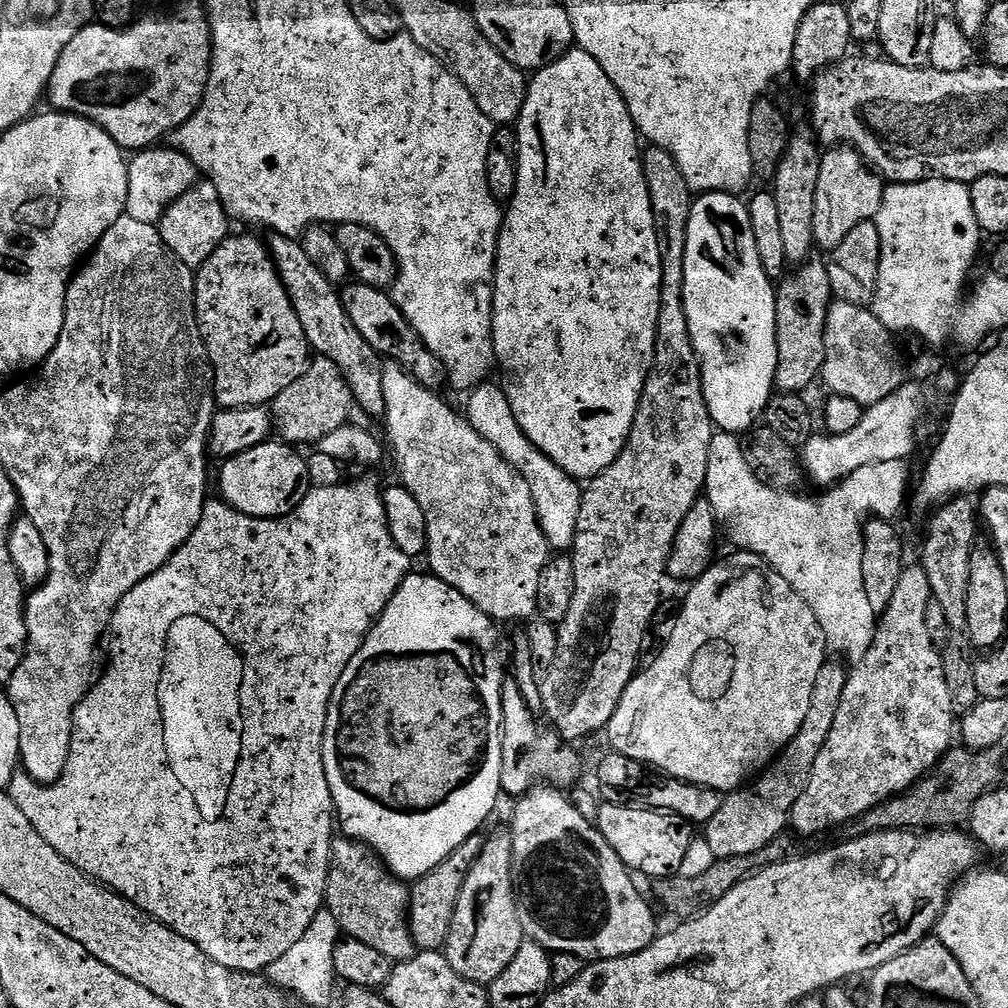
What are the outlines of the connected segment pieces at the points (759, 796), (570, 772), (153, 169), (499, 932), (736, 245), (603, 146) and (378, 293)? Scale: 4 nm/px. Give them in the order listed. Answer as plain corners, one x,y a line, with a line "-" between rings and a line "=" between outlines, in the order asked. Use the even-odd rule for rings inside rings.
826,662
822,670
818,670
814,694
810,694
810,711
806,713
806,722
802,722
802,730
794,734
792,741
755,777
751,786
727,793
722,802
722,810
718,810
714,818
710,818
710,822
703,829
702,838
710,846
715,859
754,854
785,835
792,819
794,802
798,802
810,782
812,767
826,742
826,734
830,734
830,726
842,698
846,668
843,668
843,663
840,664
=
505,679
502,686
502,726
500,727
502,738
500,790
505,797
524,796
541,782
561,790
568,790
573,785
581,783
580,756
572,749
575,747
562,746
562,741
555,731
547,727
540,728
536,719
538,719
537,713
532,712
530,706
526,706
526,698
522,698
522,690
518,690
516,679
=
153,146
135,153
128,160
128,207
126,214
138,222
159,225
174,201
192,190
198,180
198,169
185,154
171,146
=
507,831
496,832
485,839
482,854
470,866
466,882
462,882
462,894
458,894
458,906
442,951
462,978
490,986
510,966
525,939
512,881
512,838
=
705,192
693,199
684,263
684,309
696,359
700,362
700,381
708,413
719,431
733,434
747,432
763,417
764,408
774,395
778,370
776,288
773,277
762,270
748,206
740,199
731,192
=
579,46
573,47
562,58
558,58
554,63
547,64
545,68
539,69
535,73
536,77
528,80
528,93
524,99
524,105
520,111
520,118
514,125
516,134
516,173
518,182
516,183
516,193
512,196
510,203
504,212
504,225
500,227
498,246
496,247
496,273
492,279
492,342
496,346
495,363
500,368
499,383
504,389
506,398
510,402
510,410
514,410
514,418
518,420
518,426
522,428
522,434
538,448
550,462
554,462
566,474
570,474
577,482
587,482
593,476
602,474
618,458
618,454
623,450
624,443
628,441
628,435
634,422
634,414
638,410
640,395
644,389
644,383
648,377
648,371
652,368
652,359
656,353
656,331
658,330
658,310
660,309
660,287
662,286
662,258
658,254
658,234
654,226
654,210
650,206
650,194
646,186
644,177
644,161
642,159
642,140
636,131
636,124
632,120
632,115
628,109
628,104
622,98
618,86
606,78
606,70
590,58
590,54
583,52
=
348,282
339,289
339,293
340,301
346,310
346,315
350,317
350,322
354,322
358,334
362,334
362,338
366,338
366,342
370,342
370,346
376,351
377,356
400,365
424,388
440,390
440,387
445,387
444,363
424,345
424,339
420,337
418,330
414,330
414,326
410,326
410,322
406,322
402,310
398,310
398,306
385,289
359,282

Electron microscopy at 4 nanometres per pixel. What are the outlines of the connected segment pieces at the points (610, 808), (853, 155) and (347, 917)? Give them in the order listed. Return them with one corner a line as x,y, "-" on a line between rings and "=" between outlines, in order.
601,803
597,810
596,829
610,842
614,854
622,858
633,873
641,872
652,882
675,876
680,871
686,850
694,839
693,825
669,812
657,812
651,808
634,808
631,804
=
838,146
823,153
818,174
818,198
814,198
814,244
817,249
825,248
831,254
858,226
867,220
875,221
878,210
884,204
885,181
853,148
=
336,838
332,842
332,864
328,867
328,881
324,898
326,911
334,914
341,933
354,938
358,942
366,942
373,950
378,950
386,959
399,962
415,956
418,949
408,929
408,894
410,888
403,880
399,880
384,867
379,856
358,840

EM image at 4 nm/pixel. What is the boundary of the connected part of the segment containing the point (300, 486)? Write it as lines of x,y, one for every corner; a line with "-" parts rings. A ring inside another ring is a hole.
269,442
254,446
254,450
246,450
242,454
232,456
223,461
220,468
220,492
225,504
234,510
238,510
247,516
253,516
259,520
275,520
277,516
285,516
293,512
306,498
310,491
308,483
308,461
302,455
299,456
297,449
291,444
283,442

